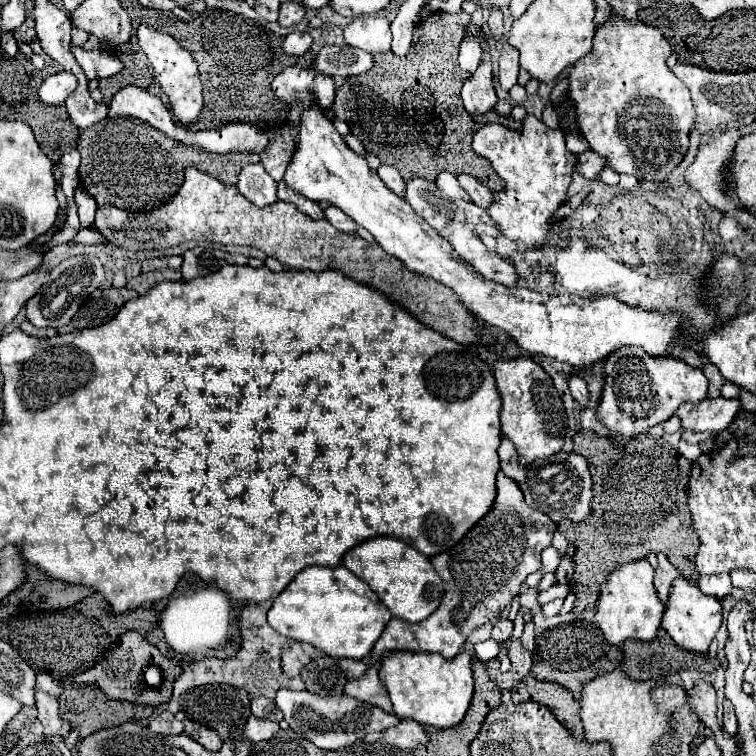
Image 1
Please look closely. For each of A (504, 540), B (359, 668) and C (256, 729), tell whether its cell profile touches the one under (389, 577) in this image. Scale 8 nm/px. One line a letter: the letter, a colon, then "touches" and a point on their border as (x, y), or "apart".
A: touches (439, 603)
B: apart
C: apart

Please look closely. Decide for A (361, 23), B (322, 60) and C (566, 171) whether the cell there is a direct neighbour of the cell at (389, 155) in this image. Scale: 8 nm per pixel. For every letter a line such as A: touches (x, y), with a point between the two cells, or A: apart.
A: touches (382, 52)
B: touches (365, 71)
C: touches (482, 154)

